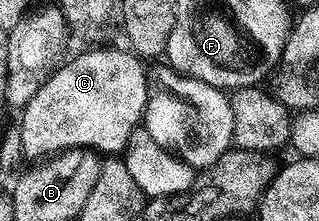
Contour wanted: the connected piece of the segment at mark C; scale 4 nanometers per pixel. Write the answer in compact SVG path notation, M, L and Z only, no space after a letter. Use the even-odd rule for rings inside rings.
M124 50L74 54L20 109L19 130L26 160L41 161L77 148L106 151L109 157L124 152L133 132L142 126L151 90L151 79L145 76L146 64L132 50Z

